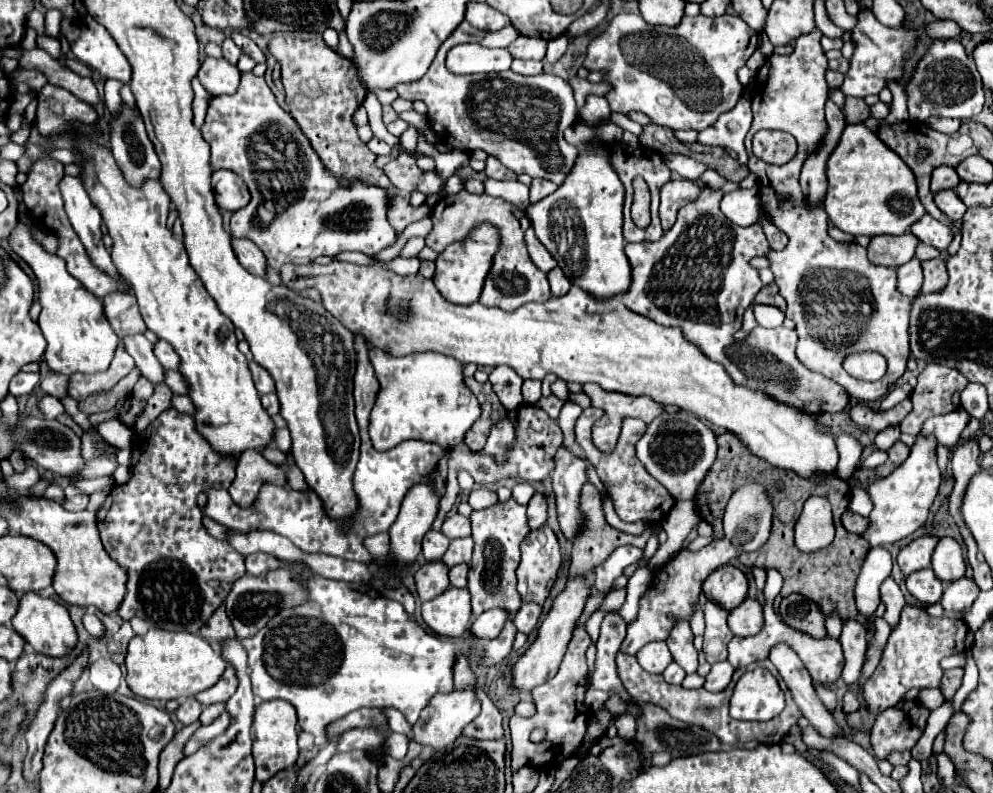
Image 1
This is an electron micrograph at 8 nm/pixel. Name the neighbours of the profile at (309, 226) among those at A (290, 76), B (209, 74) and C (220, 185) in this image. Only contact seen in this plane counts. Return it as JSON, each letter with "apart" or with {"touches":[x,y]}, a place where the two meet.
{"A":{"touches":[337,177]},"B":{"touches":[231,93]},"C":{"touches":[244,183]}}

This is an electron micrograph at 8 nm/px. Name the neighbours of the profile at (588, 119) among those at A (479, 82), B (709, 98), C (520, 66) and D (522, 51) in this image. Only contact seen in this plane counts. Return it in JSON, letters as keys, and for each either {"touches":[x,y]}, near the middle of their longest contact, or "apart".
{"A":{"touches":[576,115]},"B":{"touches":[608,103]},"C":"apart","D":"apart"}

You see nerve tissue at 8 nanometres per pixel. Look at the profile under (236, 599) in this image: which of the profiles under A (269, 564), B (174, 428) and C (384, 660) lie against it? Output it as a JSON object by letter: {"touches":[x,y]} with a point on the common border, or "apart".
{"A":{"touches":[263,573]},"B":{"touches":[230,587]},"C":{"touches":[279,611]}}

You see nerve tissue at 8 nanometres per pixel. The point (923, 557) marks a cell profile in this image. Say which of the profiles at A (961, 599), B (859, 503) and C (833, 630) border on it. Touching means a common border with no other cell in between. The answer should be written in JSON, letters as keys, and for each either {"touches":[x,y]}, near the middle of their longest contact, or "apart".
{"A":"apart","B":"apart","C":"apart"}

